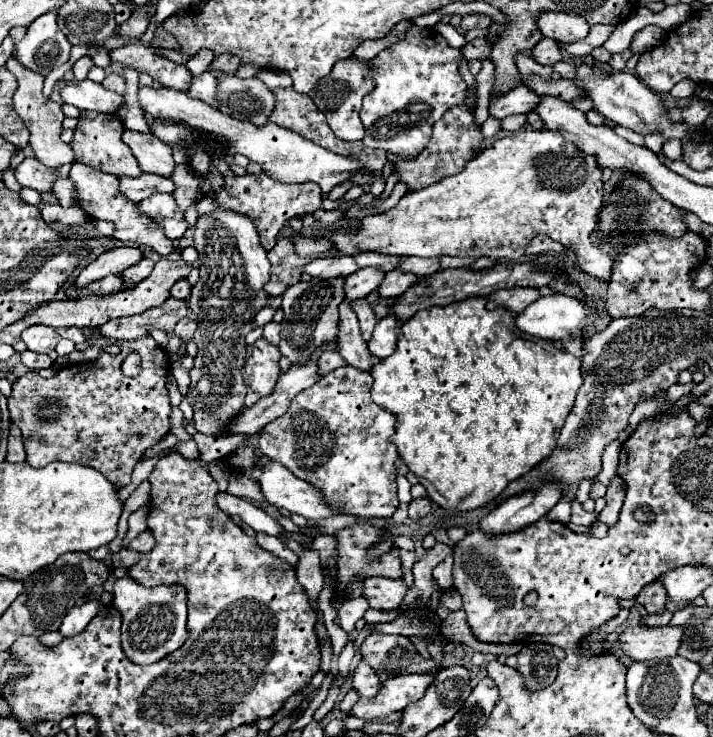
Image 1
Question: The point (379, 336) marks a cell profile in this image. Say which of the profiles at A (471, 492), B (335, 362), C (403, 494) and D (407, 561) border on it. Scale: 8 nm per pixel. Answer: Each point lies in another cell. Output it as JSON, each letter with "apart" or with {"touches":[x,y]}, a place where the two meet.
{"A":{"touches":[395,346]},"B":"apart","C":"apart","D":"apart"}

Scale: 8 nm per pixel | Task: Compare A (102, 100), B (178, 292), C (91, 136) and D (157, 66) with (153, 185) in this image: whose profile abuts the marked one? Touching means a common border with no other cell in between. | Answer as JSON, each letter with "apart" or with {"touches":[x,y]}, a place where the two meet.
{"A":"apart","B":"apart","C":{"touches":[130,176]},"D":"apart"}

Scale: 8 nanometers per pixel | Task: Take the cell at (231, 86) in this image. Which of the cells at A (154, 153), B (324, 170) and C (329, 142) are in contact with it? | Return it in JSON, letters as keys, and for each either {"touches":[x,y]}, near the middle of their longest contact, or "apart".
{"A":"apart","B":{"touches":[242,120]},"C":{"touches":[274,105]}}

